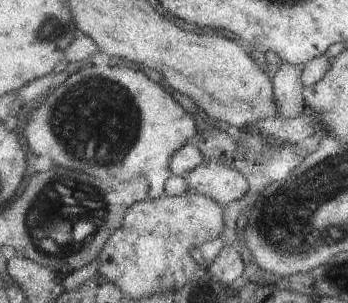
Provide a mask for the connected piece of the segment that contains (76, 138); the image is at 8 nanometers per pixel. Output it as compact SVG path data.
M81 67L80 70L72 73L65 81L57 88L51 89L39 99L35 109L30 113L26 124L22 129L23 136L26 137L28 147L35 155L49 155L55 161L55 165L59 168L67 168L85 172L100 180L108 180L117 178L123 183L129 183L137 178L146 178L147 186L149 186L149 197L147 199L155 199L165 195L165 181L173 175L171 171L172 159L175 153L183 146L193 142L194 137L198 134L196 119L182 107L171 94L165 91L160 83L155 83L153 79L149 79L145 73L135 71L135 69L117 69L117 67Z

